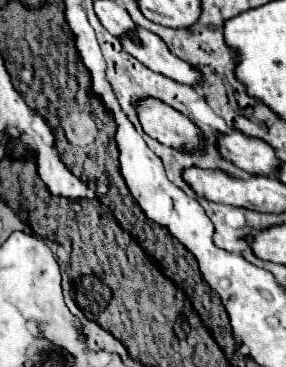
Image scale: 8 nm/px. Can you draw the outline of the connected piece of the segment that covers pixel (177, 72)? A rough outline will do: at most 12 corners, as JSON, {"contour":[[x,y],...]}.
{"contour":[[142,27],[120,39],[148,69],[182,85],[198,71]]}

